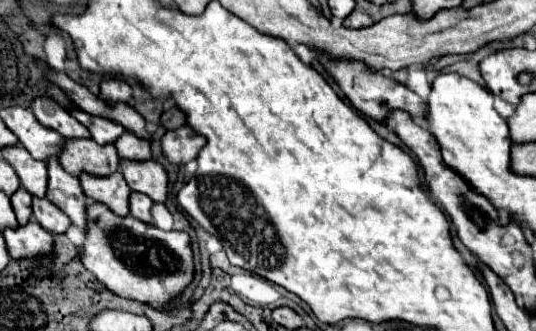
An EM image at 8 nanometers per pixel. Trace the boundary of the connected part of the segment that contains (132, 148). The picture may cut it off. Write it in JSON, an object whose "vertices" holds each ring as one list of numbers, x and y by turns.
{"vertices":[[124,130,124,134,116,140,116,148,120,158,126,160,150,160,150,142,132,134,130,130]]}

